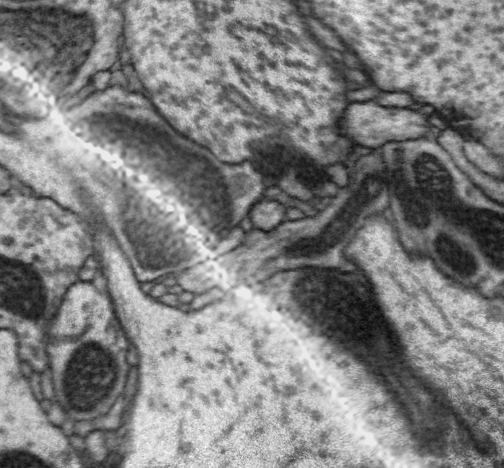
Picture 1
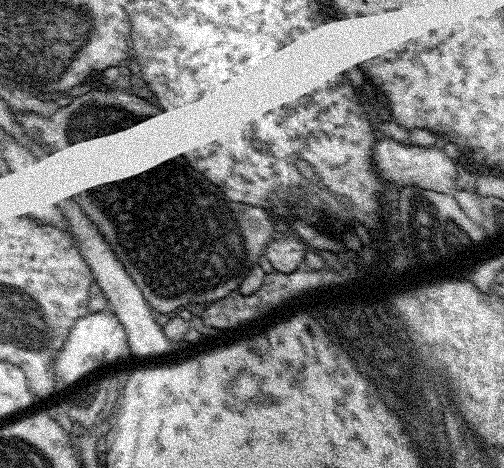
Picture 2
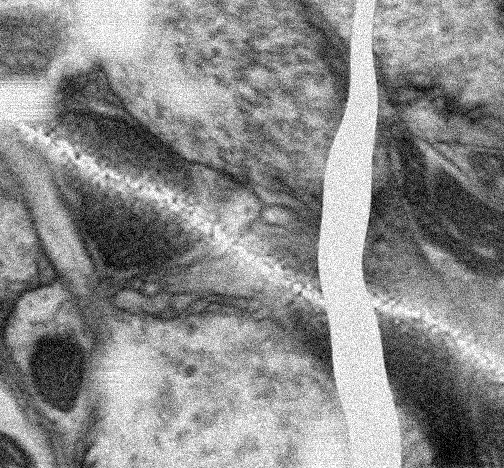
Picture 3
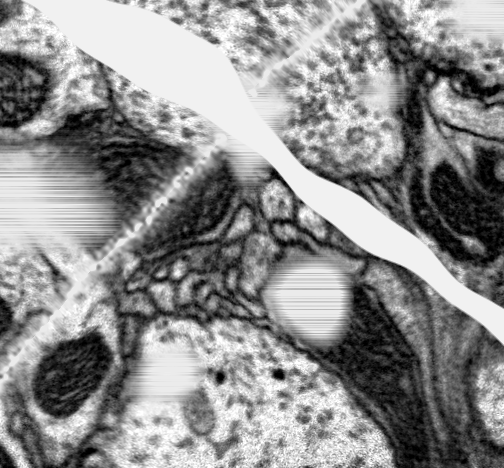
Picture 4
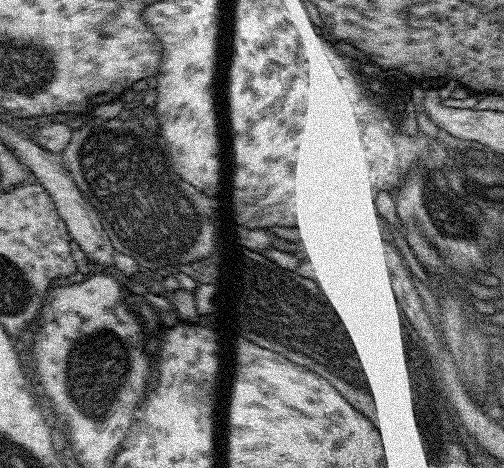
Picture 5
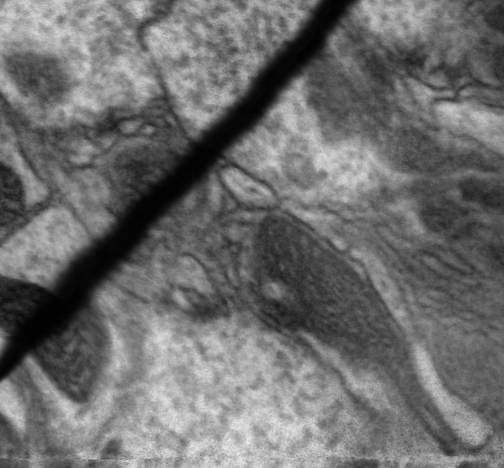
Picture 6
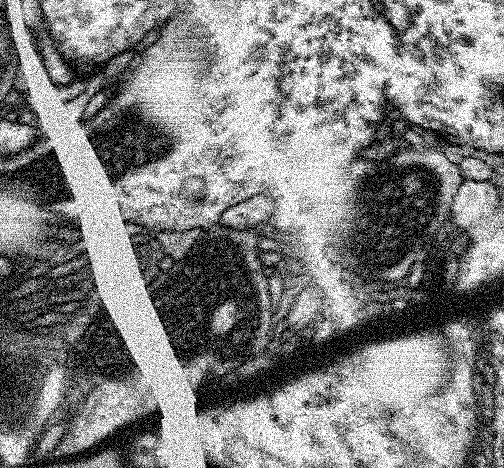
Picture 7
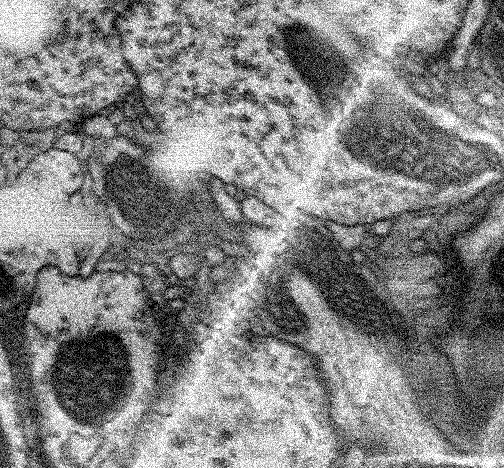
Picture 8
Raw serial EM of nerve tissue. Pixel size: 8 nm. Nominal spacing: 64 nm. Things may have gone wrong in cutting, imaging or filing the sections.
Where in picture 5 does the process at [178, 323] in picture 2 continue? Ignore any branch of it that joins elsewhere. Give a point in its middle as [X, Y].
[183, 300]

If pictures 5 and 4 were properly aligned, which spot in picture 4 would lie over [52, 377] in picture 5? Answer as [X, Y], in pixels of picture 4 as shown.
[22, 371]

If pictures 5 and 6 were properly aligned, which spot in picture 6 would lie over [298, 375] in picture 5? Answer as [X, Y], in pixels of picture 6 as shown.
[316, 368]

